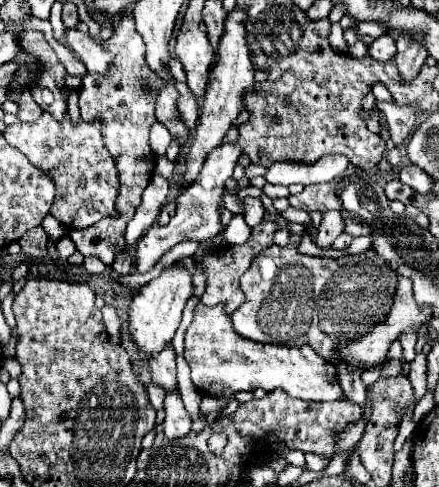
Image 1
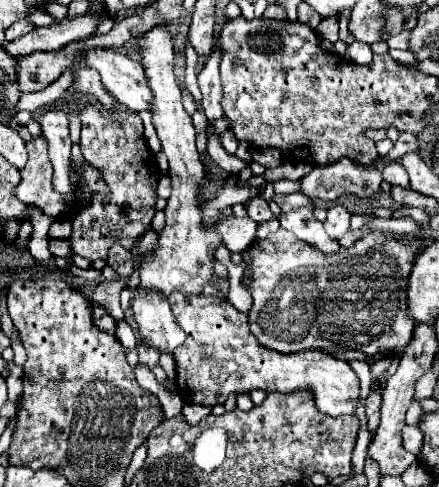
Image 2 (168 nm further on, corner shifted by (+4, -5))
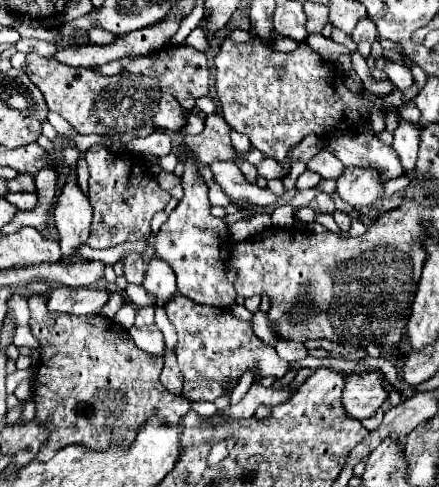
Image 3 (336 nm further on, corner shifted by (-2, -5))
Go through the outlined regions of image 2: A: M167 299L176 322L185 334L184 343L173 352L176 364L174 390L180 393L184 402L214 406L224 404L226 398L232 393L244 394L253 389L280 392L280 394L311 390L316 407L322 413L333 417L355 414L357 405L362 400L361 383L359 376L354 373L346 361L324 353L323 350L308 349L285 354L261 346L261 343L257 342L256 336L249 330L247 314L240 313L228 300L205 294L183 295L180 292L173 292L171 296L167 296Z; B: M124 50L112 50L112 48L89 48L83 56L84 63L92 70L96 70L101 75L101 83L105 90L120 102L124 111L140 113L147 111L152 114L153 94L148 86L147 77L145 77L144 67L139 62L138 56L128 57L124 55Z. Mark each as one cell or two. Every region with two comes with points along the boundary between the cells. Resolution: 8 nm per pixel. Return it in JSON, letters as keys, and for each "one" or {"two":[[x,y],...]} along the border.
{"A":"one","B":"one"}

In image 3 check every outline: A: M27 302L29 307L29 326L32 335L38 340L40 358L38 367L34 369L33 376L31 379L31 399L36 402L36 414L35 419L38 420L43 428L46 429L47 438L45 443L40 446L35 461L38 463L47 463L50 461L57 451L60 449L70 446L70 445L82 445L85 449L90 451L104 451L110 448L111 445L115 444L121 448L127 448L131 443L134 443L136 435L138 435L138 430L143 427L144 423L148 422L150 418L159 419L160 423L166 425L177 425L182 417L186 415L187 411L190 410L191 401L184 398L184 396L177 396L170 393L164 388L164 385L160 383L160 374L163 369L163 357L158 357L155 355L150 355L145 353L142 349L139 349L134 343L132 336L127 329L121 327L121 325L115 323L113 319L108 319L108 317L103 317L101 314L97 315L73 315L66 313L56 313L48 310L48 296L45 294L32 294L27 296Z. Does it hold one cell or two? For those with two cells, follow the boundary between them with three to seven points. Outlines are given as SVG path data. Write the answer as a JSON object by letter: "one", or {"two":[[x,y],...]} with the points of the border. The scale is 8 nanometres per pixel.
{"A":"one"}

